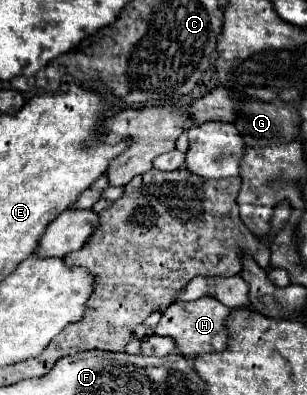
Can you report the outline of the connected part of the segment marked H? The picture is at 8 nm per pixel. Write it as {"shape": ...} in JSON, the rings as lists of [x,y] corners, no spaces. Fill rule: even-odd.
{"shape":[[[202,296],[194,302],[174,302],[166,308],[162,314],[160,324],[154,328],[154,334],[158,336],[172,336],[176,340],[176,348],[184,356],[198,356],[206,352],[220,352],[228,348],[228,328],[226,328],[226,318],[234,312],[234,308],[224,306],[220,300],[214,296]]]}

